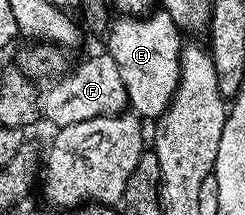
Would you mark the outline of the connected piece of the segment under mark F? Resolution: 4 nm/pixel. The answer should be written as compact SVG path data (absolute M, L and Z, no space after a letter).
M101 52L80 63L72 72L52 85L41 97L41 115L56 128L65 128L90 118L119 116L128 108L128 94L118 74L118 62Z

